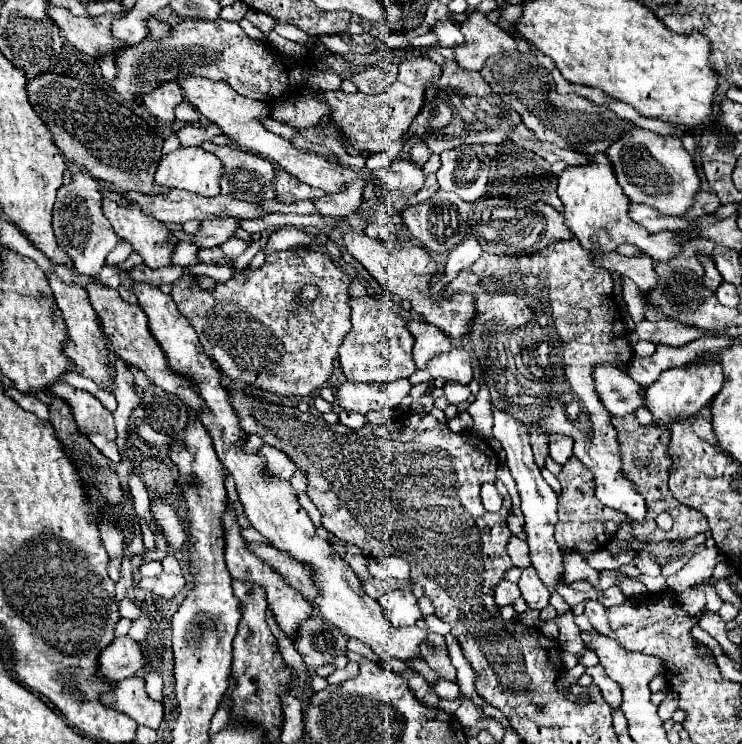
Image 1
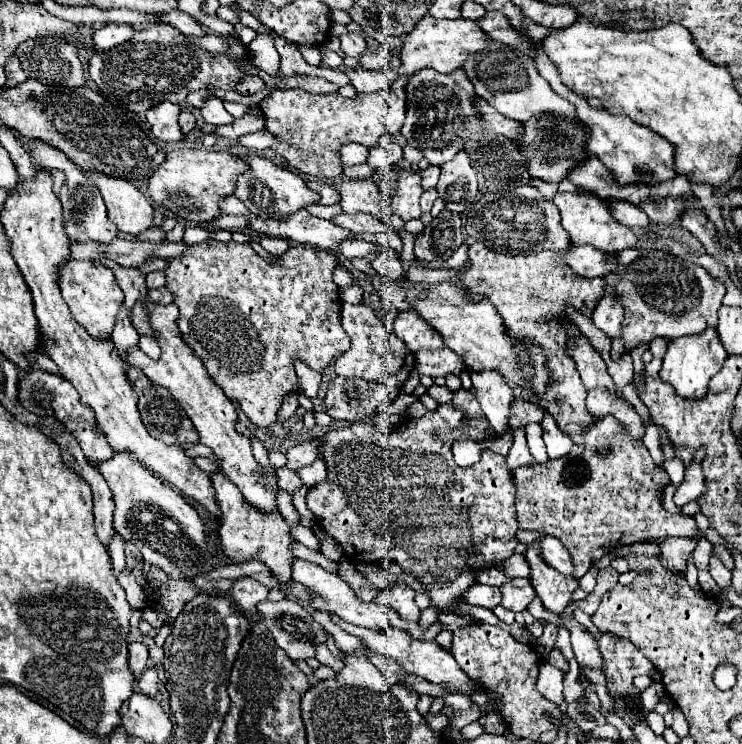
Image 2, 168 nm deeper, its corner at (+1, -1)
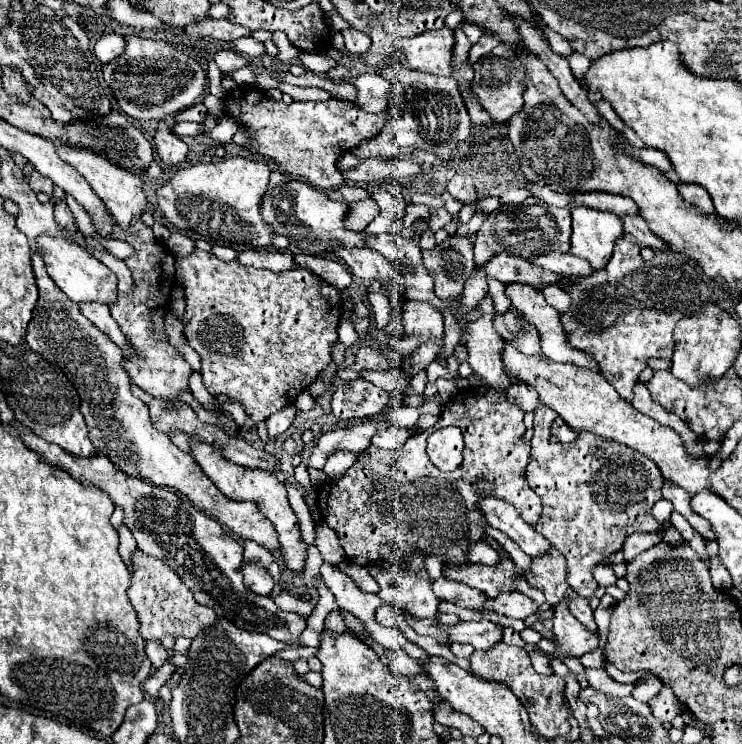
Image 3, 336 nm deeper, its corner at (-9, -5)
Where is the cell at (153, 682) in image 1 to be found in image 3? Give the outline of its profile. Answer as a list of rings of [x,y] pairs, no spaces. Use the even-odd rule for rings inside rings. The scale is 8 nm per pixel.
[[[166,661],[160,669],[156,669],[156,671],[146,679],[146,683],[144,683],[144,691],[146,691],[146,695],[152,697],[152,699],[158,699],[158,691],[160,691],[160,687],[172,677],[172,673],[176,673],[176,665],[172,665],[170,661]]]

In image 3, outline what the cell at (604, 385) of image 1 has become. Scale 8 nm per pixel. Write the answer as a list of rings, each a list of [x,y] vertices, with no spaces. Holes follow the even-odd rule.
[[[508,283],[506,285],[506,297],[510,299],[510,309],[516,311],[524,321],[532,323],[536,329],[538,329],[538,335],[540,335],[540,345],[542,345],[542,353],[548,355],[552,361],[560,361],[560,363],[574,363],[574,365],[580,365],[580,367],[588,367],[588,369],[596,369],[596,361],[592,361],[592,357],[588,357],[586,353],[574,349],[566,335],[564,335],[564,329],[560,325],[560,313],[550,307],[546,301],[544,301],[544,295],[542,291],[530,287],[530,285],[522,285],[522,283]]]

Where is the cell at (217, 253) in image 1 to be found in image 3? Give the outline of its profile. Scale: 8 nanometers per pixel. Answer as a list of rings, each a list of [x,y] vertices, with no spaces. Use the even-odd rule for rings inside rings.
[[[196,249],[188,257],[176,261],[176,275],[184,281],[188,301],[184,335],[202,359],[202,381],[206,389],[236,399],[254,423],[266,421],[278,409],[294,403],[330,365],[330,345],[338,341],[336,327],[342,315],[342,299],[336,287],[318,279],[308,267],[274,273],[268,269],[244,267],[236,261],[226,263],[208,251]]]

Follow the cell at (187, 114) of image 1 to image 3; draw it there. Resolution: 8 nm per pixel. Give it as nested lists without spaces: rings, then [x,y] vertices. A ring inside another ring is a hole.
[[[180,122],[173,126],[173,132],[179,137],[195,137],[202,132],[201,123]]]

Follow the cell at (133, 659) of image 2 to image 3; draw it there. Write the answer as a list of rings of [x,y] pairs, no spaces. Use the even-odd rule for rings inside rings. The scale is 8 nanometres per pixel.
[[[146,641],[146,655],[152,661],[154,669],[158,669],[168,659],[168,651],[160,641]]]

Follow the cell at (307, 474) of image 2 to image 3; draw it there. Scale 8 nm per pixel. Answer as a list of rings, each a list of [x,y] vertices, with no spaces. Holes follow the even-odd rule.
[[[336,451],[328,457],[326,465],[324,465],[324,473],[330,477],[330,479],[340,479],[350,465],[354,465],[358,459],[358,453],[352,453],[352,451]]]

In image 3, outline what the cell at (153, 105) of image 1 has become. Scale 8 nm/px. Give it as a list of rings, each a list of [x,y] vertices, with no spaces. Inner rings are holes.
[[[162,121],[156,135],[154,135],[154,143],[156,143],[156,153],[158,153],[158,159],[164,163],[164,165],[178,165],[184,161],[186,153],[188,153],[188,147],[186,143],[176,137],[170,127]]]

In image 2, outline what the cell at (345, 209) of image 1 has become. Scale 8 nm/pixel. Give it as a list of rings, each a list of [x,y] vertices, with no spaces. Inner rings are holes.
[[[354,213],[354,215],[336,215],[332,221],[340,227],[346,227],[354,233],[388,233],[390,229],[384,227],[376,217],[366,215],[366,213]]]

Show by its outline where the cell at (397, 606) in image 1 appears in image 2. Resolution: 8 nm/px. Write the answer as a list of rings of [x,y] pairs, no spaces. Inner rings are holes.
[[[398,585],[398,587],[392,587],[392,589],[380,591],[380,595],[376,597],[376,603],[390,605],[406,621],[418,621],[420,619],[420,609],[414,603],[414,593],[416,591],[412,587]]]

